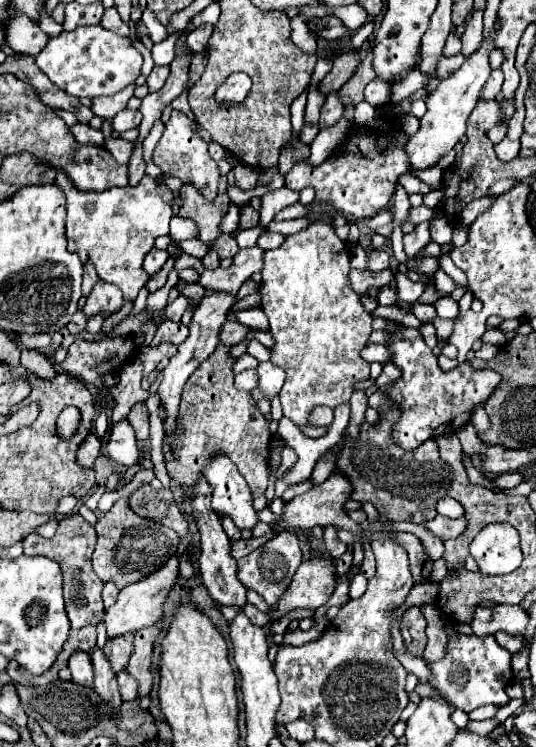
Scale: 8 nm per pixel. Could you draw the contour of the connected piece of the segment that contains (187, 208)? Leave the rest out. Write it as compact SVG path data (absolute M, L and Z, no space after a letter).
M182 186L180 198L182 198L182 208L178 214L196 220L200 228L200 240L208 248L206 256L202 258L202 264L210 270L220 268L220 258L218 258L218 252L214 250L214 242L222 236L220 222L228 214L230 198L216 196L214 200L204 200L202 194L194 186Z

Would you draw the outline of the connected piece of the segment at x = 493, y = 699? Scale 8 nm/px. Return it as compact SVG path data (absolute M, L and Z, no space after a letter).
M464 636L448 642L448 654L444 660L432 664L432 678L430 686L434 686L442 696L446 696L456 708L468 712L478 706L486 704L500 704L504 706L510 698L504 692L504 686L512 680L510 670L512 654L498 646L494 636Z

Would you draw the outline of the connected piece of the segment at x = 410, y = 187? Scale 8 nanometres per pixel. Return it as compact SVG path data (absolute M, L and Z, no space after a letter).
M402 174L400 178L398 178L398 182L404 186L404 190L408 192L408 194L428 194L430 190L432 190L432 186L428 186L426 182L422 182L420 178L416 178L416 176L412 176L412 174Z

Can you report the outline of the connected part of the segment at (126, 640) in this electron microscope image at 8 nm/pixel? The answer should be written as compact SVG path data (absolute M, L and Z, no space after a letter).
M124 634L124 636L108 640L106 646L102 648L104 656L108 656L108 662L112 664L112 670L116 674L128 664L128 658L132 654L132 640L134 640L134 634Z

